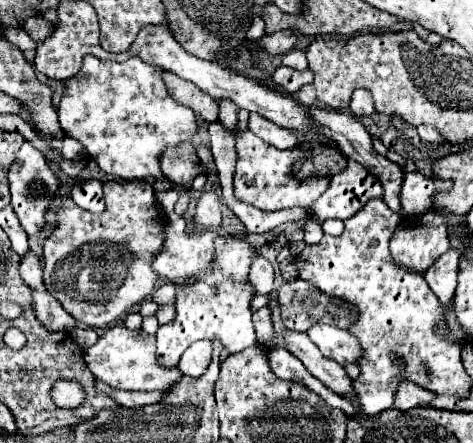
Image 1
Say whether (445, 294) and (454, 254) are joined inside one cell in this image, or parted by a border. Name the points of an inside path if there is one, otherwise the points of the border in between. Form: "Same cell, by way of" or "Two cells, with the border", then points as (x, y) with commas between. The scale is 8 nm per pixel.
Same cell, by way of (442, 280)

